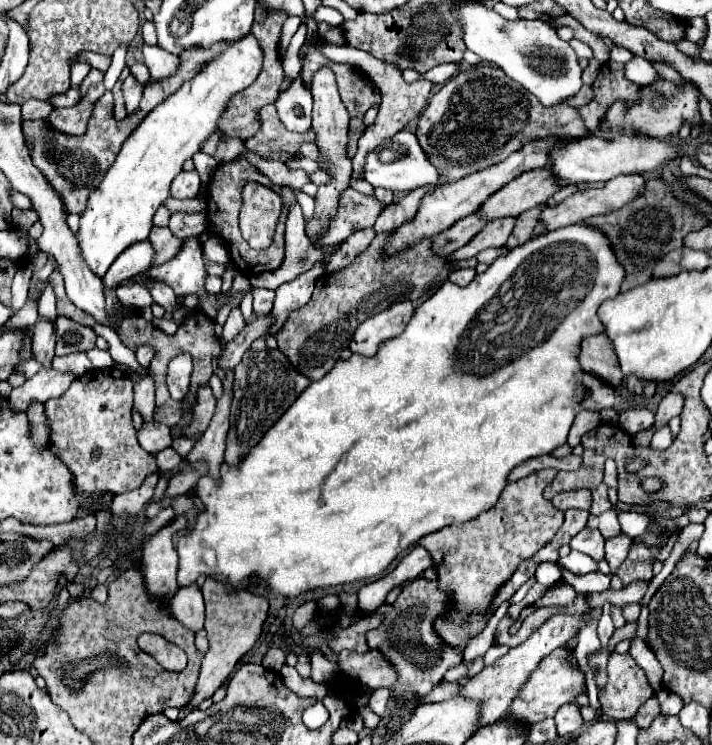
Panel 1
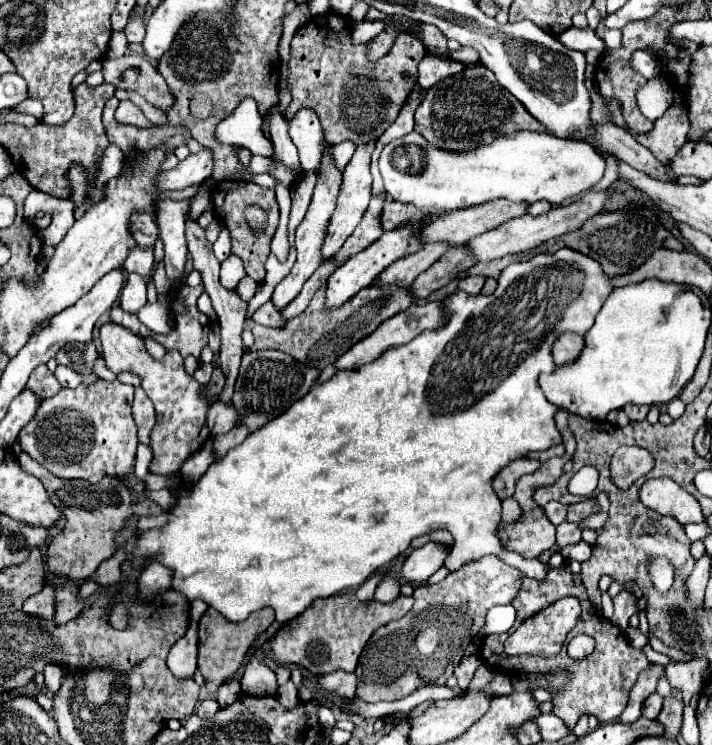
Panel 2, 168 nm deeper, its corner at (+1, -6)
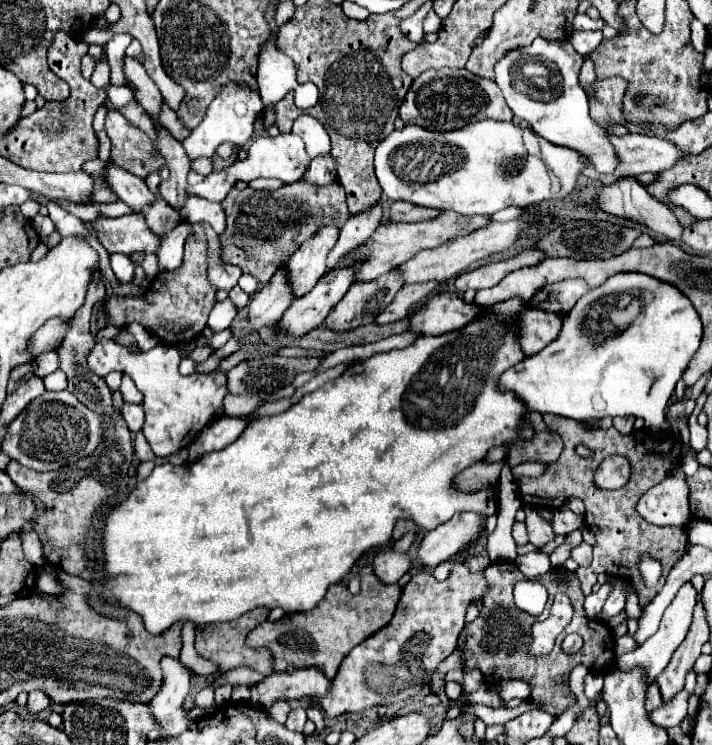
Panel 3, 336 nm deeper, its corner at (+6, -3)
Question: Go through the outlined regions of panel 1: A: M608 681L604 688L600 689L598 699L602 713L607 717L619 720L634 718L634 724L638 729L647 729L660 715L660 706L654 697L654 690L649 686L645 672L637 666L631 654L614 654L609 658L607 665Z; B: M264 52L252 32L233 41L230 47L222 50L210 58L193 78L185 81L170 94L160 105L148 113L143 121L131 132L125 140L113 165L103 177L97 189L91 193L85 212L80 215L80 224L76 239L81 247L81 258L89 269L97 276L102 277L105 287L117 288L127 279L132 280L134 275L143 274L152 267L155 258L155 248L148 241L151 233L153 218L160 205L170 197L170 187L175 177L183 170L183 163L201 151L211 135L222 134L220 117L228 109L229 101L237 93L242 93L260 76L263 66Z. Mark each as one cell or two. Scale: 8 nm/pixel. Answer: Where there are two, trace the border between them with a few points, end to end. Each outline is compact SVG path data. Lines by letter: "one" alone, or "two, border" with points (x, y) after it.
A: two, border (653, 696), (637, 710), (635, 717)
B: two, border (147, 239), (145, 238), (131, 244), (108, 267), (102, 278)

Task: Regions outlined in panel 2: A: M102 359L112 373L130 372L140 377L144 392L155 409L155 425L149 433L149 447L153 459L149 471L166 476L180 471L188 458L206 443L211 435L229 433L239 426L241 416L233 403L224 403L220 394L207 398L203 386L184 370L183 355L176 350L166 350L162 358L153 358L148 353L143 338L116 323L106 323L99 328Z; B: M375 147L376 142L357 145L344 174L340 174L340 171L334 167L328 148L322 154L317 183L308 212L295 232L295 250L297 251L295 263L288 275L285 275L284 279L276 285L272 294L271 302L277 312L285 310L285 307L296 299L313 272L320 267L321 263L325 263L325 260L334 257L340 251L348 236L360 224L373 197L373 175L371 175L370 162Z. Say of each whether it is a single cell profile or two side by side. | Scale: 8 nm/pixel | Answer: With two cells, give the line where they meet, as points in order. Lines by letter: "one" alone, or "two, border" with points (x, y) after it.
A: two, border (218, 401), (206, 413), (206, 423), (211, 434)
B: two, border (343, 174), (320, 248), (320, 256), (325, 259)

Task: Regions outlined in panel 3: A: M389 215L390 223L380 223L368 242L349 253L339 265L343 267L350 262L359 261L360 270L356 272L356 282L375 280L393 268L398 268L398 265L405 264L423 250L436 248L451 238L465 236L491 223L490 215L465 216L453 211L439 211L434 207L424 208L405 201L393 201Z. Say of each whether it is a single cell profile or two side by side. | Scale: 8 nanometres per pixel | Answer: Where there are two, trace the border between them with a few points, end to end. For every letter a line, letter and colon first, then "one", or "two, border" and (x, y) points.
A: two, border (440, 211), (433, 218), (421, 221), (390, 222)

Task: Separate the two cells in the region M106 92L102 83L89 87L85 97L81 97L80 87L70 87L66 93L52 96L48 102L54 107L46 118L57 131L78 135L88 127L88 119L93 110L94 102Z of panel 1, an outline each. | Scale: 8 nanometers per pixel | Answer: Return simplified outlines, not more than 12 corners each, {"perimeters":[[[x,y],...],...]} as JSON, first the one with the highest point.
{"perimeters":[[[93,84],[77,105],[46,118],[57,131],[78,135],[88,127],[94,102],[106,92]],[[80,87],[52,96],[57,108],[71,108],[81,101]]]}

